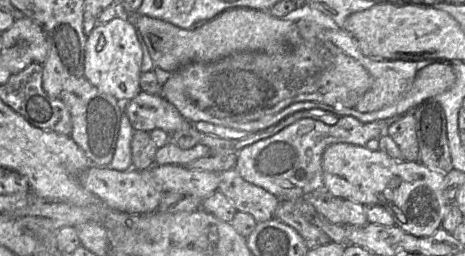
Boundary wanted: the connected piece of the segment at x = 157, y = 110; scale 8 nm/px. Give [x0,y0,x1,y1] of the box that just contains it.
[123,91,187,134]

